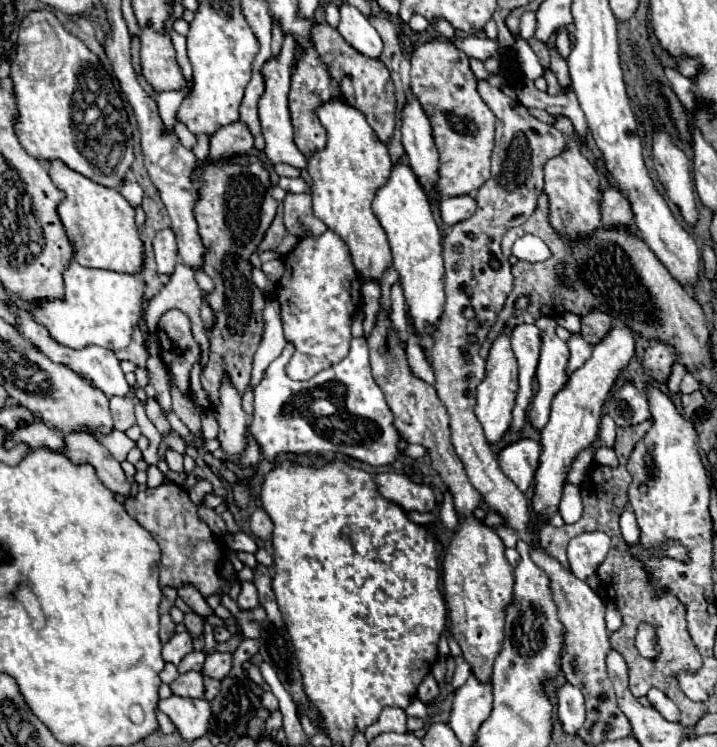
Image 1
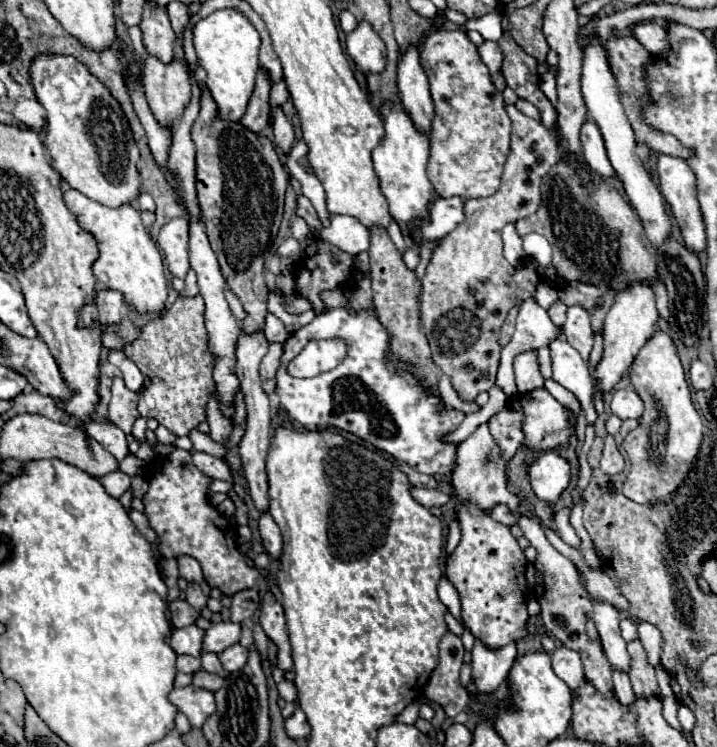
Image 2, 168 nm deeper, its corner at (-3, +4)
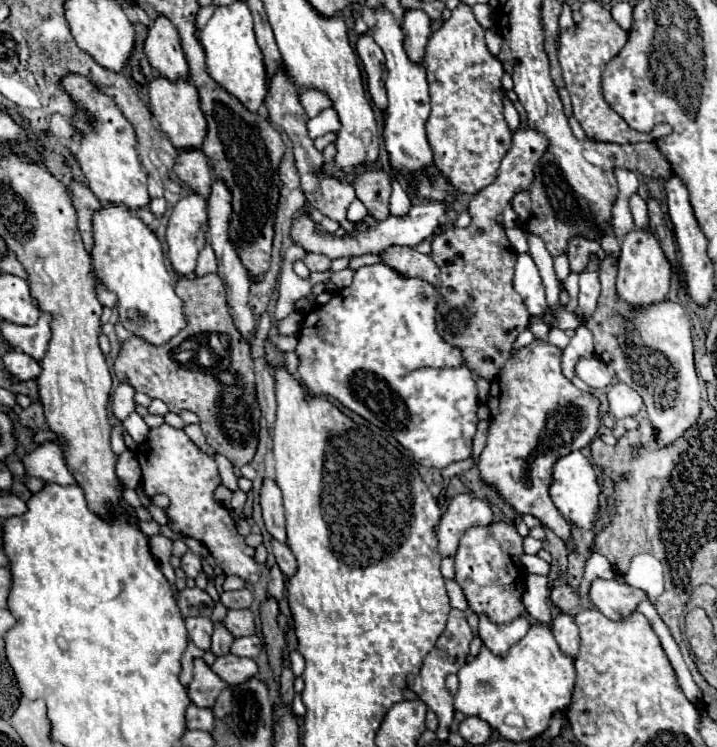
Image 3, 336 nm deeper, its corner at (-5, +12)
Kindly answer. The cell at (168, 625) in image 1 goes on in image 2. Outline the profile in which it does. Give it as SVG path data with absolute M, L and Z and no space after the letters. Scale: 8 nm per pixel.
M175 600L175 602L171 602L169 610L171 610L171 622L173 622L175 628L191 626L199 618L199 612L187 600Z

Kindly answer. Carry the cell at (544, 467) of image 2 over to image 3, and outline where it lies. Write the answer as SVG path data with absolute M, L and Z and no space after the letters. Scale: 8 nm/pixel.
M571 452L555 462L549 496L551 496L553 504L557 506L557 510L569 522L573 522L581 528L593 528L593 520L595 520L597 508L599 508L599 484L595 482L593 464L581 452Z

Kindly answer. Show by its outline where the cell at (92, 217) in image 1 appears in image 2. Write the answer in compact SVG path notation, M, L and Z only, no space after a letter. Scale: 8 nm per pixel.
M67 190L63 198L73 208L71 212L77 216L81 228L85 228L85 232L89 232L97 242L99 258L93 264L93 274L99 284L109 290L121 292L125 296L125 302L139 314L163 312L167 300L163 260L155 242L147 234L139 212L129 204L121 208L107 208L95 200L89 200L77 190Z

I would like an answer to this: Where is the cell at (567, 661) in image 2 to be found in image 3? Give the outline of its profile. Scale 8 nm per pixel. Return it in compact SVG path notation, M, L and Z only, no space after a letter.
M559 614L551 622L551 630L553 630L553 636L555 636L561 652L569 658L575 658L579 654L579 630L577 630L577 624L573 622L573 618Z

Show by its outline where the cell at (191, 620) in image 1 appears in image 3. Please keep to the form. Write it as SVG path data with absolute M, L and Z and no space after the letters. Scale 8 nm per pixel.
M187 552L183 558L181 558L181 570L187 574L187 578L197 578L201 574L201 558L197 558L195 554Z

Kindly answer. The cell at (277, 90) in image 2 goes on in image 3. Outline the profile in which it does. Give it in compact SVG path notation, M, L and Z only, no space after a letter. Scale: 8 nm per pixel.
M313 89L303 92L299 96L299 100L301 100L301 104L303 104L303 108L309 118L315 118L325 108L329 108L329 104L331 104L325 94Z

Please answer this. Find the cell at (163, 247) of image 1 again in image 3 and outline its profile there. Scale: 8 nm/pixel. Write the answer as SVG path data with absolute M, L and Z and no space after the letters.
M189 194L179 200L169 216L167 224L167 246L173 270L181 276L195 270L197 254L205 244L207 230L207 202Z

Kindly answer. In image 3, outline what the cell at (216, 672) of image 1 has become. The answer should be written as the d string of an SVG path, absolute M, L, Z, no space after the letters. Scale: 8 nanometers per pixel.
M245 636L245 638L235 638L231 644L231 654L241 656L241 658L257 658L263 642L257 636Z

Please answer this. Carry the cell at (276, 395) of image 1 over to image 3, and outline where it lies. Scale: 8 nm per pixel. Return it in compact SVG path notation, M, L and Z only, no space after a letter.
M385 264L363 266L355 272L349 288L335 292L327 304L305 314L295 354L301 360L299 378L309 398L331 396L339 400L361 418L389 430L419 464L447 468L453 462L471 458L479 400L473 374L463 364L459 350L445 344L435 330L437 304L439 292L435 286L403 278Z

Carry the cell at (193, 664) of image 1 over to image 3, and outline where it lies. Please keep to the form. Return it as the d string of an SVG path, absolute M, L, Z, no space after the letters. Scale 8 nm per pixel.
M227 610L227 616L221 622L235 638L251 636L255 632L253 612L251 610Z

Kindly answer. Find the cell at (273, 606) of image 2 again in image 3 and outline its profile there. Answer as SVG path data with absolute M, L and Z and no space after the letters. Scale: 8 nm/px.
M275 564L271 570L269 570L269 584L267 584L267 594L275 600L281 600L285 596L285 578L283 578L283 572L279 570L279 566Z

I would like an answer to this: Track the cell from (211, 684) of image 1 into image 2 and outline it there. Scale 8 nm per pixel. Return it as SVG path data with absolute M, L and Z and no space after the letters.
M205 652L205 654L201 656L201 662L203 662L203 670L213 672L213 674L219 674L219 676L227 676L227 672L221 668L221 662L219 662L219 656L217 656L217 654Z

